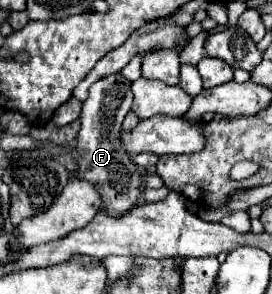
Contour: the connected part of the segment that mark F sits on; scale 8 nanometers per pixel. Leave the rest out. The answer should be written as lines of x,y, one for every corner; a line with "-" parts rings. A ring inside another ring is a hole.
112,73
100,81
96,81
90,91
88,99
82,105
82,129
76,137
76,159
80,173
78,177
84,177
86,181
96,181
100,189
104,189
104,209
106,213
124,213
124,209
132,209
132,205
140,203
140,175
138,165
132,163
132,159
124,153
118,133
122,127
122,121
126,113
132,107
132,91
130,81
122,73

